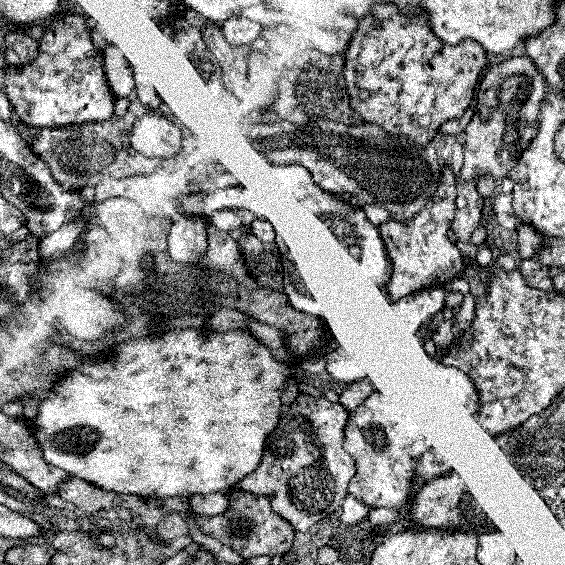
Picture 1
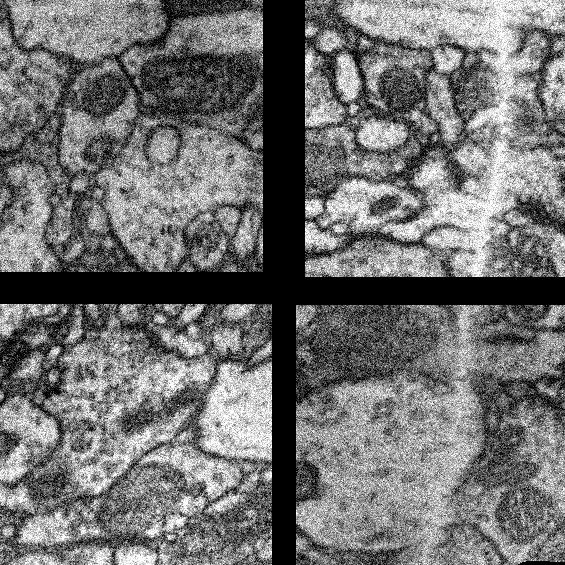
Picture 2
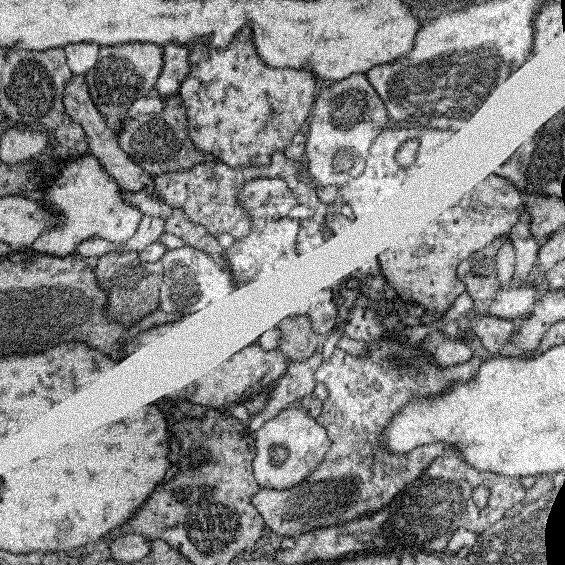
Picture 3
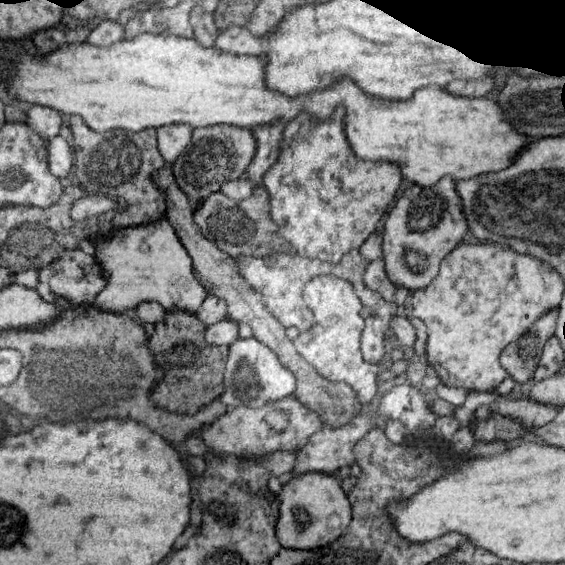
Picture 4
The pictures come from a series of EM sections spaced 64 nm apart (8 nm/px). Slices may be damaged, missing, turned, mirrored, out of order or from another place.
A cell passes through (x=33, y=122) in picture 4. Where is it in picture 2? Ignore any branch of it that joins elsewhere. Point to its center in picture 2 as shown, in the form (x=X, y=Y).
(x=331, y=41)

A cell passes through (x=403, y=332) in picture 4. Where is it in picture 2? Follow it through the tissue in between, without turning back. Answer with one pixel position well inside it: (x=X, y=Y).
(x=97, y=220)

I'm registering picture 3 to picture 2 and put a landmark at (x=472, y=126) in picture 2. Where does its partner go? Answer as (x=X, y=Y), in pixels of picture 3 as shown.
(x=114, y=128)

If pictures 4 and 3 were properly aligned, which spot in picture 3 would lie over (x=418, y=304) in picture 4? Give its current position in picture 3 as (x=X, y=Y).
(x=347, y=197)

